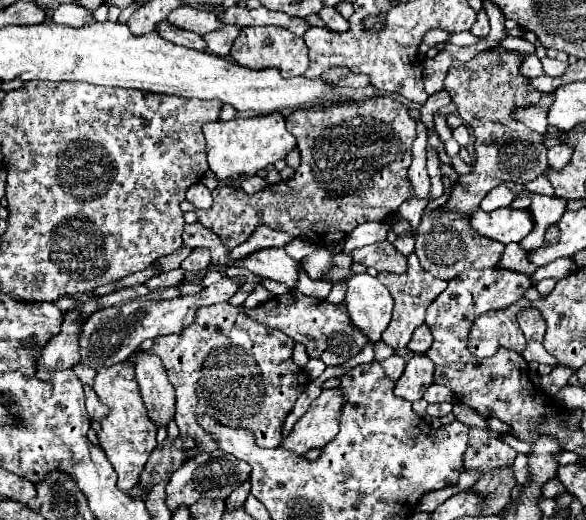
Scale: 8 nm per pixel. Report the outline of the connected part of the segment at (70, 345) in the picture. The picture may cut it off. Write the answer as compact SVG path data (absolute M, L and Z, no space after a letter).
M75 305L71 311L65 313L63 317L63 325L59 335L51 337L49 343L43 347L39 363L37 363L37 379L41 381L51 381L49 379L49 371L57 371L57 369L73 369L73 365L79 363L79 333L81 333L81 325L79 325L79 315L77 309L79 305Z

